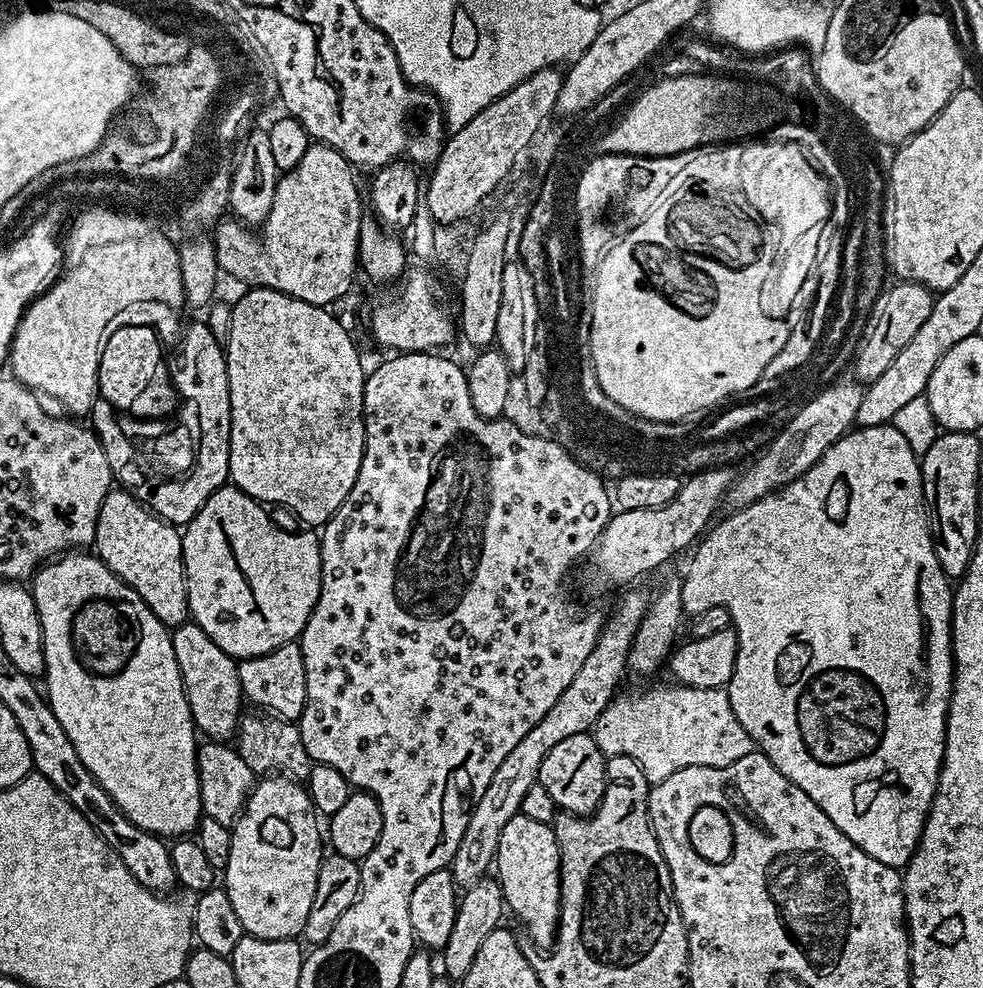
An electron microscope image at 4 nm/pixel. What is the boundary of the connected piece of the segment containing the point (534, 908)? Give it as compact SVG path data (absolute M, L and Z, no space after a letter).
M522 815L510 818L498 838L494 872L504 891L507 911L524 923L529 938L544 948L540 950L551 949L560 926L560 851L555 827Z

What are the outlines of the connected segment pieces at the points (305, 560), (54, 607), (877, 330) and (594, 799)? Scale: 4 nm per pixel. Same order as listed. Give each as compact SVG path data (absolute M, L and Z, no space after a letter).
M225 486L217 490L214 494L210 494L206 506L202 506L202 510L198 510L198 514L186 525L182 532L184 577L188 583L188 611L190 613L191 623L202 626L202 630L206 630L206 634L210 637L210 642L214 642L214 646L219 646L222 650L226 650L226 654L230 654L232 659L237 662L241 660L252 660L256 656L265 656L274 650L278 650L278 646L299 641L302 630L306 626L306 622L310 618L314 606L318 602L318 594L320 593L319 535L312 530L287 532L286 529L279 528L268 517L268 512L269 509L265 505L247 496L241 488Z
M73 550L51 562L45 563L31 577L30 591L38 618L42 622L42 634L44 635L44 676L48 683L48 703L51 704L58 722L62 722L62 730L66 730L66 738L74 742L74 750L78 750L78 758L82 758L82 766L90 770L92 777L110 794L110 798L126 814L134 826L142 830L152 832L161 838L184 838L195 833L196 825L201 818L200 811L200 783L198 782L198 766L196 765L196 749L198 747L198 729L192 722L190 706L186 698L186 690L182 682L182 674L178 670L178 658L174 658L174 646L172 645L172 634L169 625L163 624L142 602L142 598L133 588L126 586L110 566L100 561L99 556L89 554L84 550Z
M896 282L896 285L885 287L881 296L873 304L873 310L869 314L867 331L856 352L854 369L855 379L860 382L871 382L898 358L898 350L914 338L914 334L930 318L930 310L934 293L931 288L923 288L921 284L910 284L907 282Z
M583 732L558 742L558 746L554 746L554 750L542 758L538 783L546 786L557 809L574 816L591 816L602 802L604 788L608 784L606 757L595 735Z

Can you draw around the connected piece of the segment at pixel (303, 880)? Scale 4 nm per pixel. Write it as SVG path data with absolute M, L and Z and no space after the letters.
M272 774L253 787L243 812L231 825L230 858L222 869L222 887L228 893L230 906L234 906L234 914L238 914L238 922L242 922L247 935L267 940L295 940L303 933L306 918L310 918L310 905L314 903L322 859L322 824L319 822L316 807L303 783Z

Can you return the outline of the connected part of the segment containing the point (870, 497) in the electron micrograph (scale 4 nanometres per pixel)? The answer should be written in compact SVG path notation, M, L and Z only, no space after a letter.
M881 426L878 428L857 427L854 434L843 436L839 444L833 444L816 465L808 471L807 476L801 476L795 484L787 484L781 491L771 492L765 499L754 502L747 508L739 508L735 511L736 516L728 520L728 524L715 523L711 530L705 531L702 537L704 548L695 549L696 557L688 564L688 570L685 576L682 576L680 589L682 590L682 604L685 615L697 616L706 610L721 605L730 614L732 619L731 627L734 629L736 637L740 639L740 656L736 659L736 675L732 677L730 685L730 695L732 698L732 708L736 712L738 722L744 724L745 730L751 732L753 745L765 756L770 758L770 762L776 766L776 769L786 774L870 858L878 858L886 866L900 870L905 867L906 862L916 851L920 844L920 829L922 821L928 817L928 806L936 796L936 777L938 775L938 765L944 760L944 729L946 727L946 709L950 698L952 697L952 593L951 587L944 588L946 577L942 566L936 564L936 555L930 547L930 533L928 530L928 509L922 506L922 485L920 483L920 460L913 457L910 446L904 444L902 434L891 426Z

